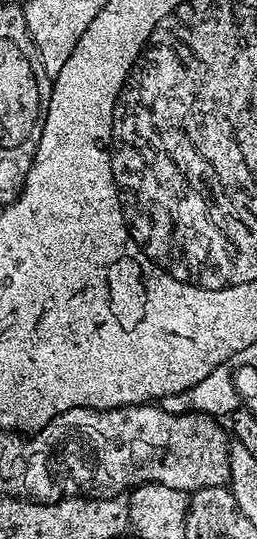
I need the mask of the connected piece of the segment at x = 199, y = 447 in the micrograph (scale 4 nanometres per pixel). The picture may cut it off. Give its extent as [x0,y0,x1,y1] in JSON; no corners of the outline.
[52,402,230,498]

